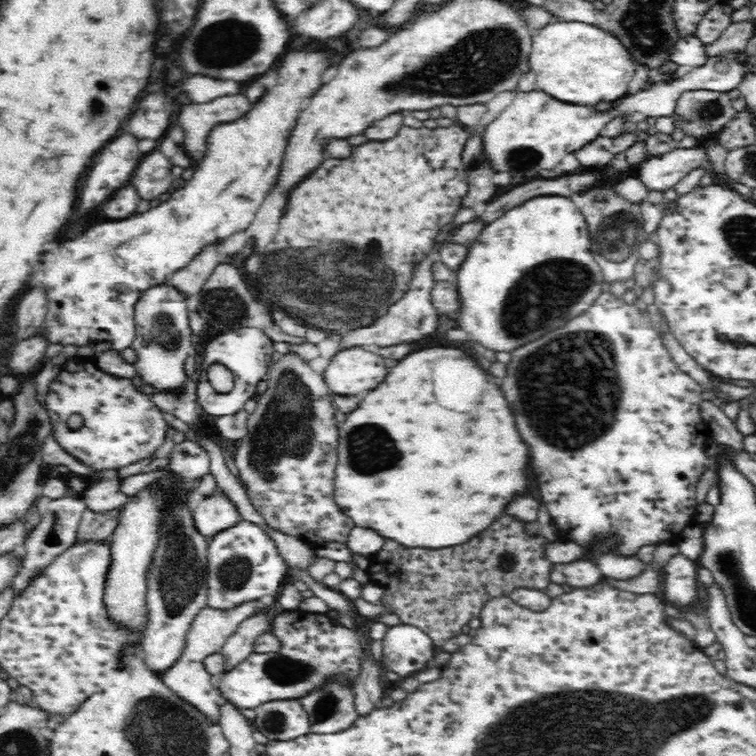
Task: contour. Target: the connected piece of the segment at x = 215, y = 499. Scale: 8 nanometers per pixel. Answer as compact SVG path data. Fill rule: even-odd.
M220 489L218 494L204 497L193 512L196 528L207 538L231 526L236 526L240 520L236 506Z

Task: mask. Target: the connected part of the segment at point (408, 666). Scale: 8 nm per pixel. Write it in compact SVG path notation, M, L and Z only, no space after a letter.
M409 624L391 626L382 640L382 668L400 677L410 677L428 668L438 647L422 629Z

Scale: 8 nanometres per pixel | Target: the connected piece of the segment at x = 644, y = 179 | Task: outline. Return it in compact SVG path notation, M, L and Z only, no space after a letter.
M704 145L691 149L680 146L662 156L646 159L633 174L648 190L663 192L674 188L690 170L698 166L709 168L709 156L704 151Z

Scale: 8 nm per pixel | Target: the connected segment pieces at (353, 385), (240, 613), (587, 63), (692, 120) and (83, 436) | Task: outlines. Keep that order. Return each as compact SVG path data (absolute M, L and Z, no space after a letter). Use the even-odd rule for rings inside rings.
M362 348L338 350L323 373L330 393L356 396L374 390L386 376L388 368L382 356Z
M252 601L229 611L218 611L208 606L204 607L192 621L191 629L187 633L182 656L179 658L180 660L176 662L175 666L172 666L171 669L168 669L166 673L161 675L161 679L164 681L166 687L176 693L180 699L186 701L188 705L196 708L196 711L204 714L204 717L212 725L220 725L221 696L220 691L216 689L214 684L215 676L206 670L204 660L211 654L220 653L223 644L226 642L228 636L232 636L232 632L236 629L236 626L242 620L246 620L248 616L252 616L254 612L258 612L262 606L265 606L262 601Z
M553 21L543 26L535 33L529 60L536 74L536 90L568 104L588 107L622 98L638 67L618 38L584 22Z
M689 90L682 93L675 104L672 116L674 128L684 130L684 136L700 138L700 136L714 136L722 132L734 118L737 111L732 107L731 98L727 92L714 92L709 90Z
M67 360L58 380L50 384L46 404L56 441L74 458L96 470L122 468L149 458L165 442L168 432L163 412L150 400L150 391L138 390L131 379L106 374L93 360ZM74 412L83 418L82 430L68 427L68 418Z

